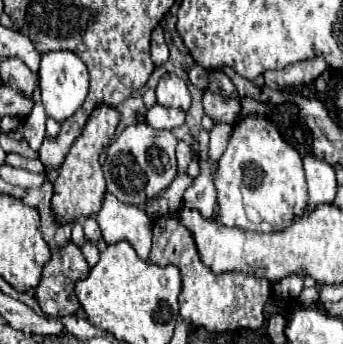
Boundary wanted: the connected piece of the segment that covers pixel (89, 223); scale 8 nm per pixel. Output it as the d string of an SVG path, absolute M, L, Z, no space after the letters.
M92 216L84 220L84 234L86 234L86 240L90 240L90 242L98 242L102 238L100 226L98 226L98 222Z

